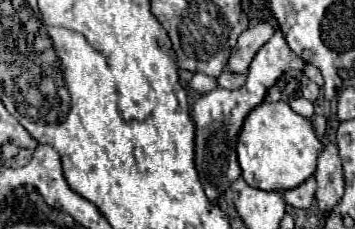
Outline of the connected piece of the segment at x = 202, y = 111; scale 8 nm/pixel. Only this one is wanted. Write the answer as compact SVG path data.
M275 31L275 35L257 51L257 55L251 61L247 83L239 91L225 91L225 89L213 89L211 93L199 97L193 105L193 121L195 121L195 169L199 173L201 185L205 189L207 199L211 205L217 205L217 199L229 189L229 185L241 175L239 163L237 163L237 135L241 131L241 125L247 117L247 113L263 103L269 87L287 71L287 69L303 69L305 61L297 57L281 31Z

